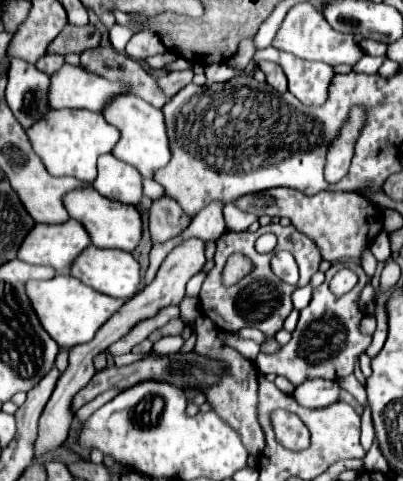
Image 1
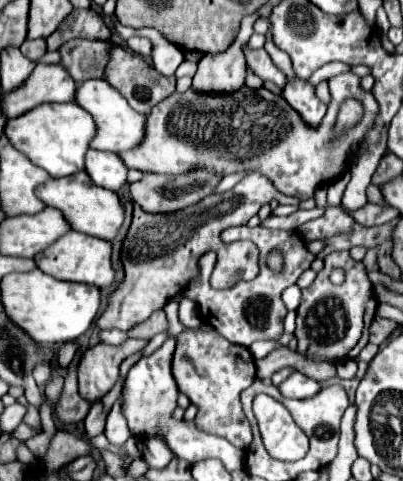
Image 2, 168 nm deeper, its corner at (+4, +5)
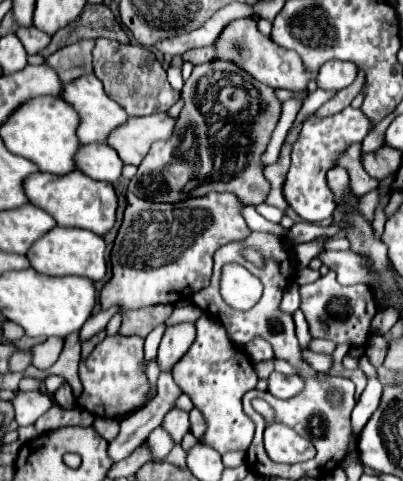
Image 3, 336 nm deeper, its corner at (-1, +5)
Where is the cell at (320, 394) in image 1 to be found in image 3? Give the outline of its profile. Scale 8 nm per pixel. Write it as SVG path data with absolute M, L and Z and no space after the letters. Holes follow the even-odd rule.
M272 372L268 376L268 392L276 398L290 398L294 394L298 394L302 390L304 382L300 376L296 374L278 374L278 372Z

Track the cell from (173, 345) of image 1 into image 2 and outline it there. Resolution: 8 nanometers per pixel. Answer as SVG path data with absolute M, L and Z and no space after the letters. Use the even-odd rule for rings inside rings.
M129 338L125 344L121 346L109 346L99 342L97 346L89 348L77 368L78 389L81 397L85 400L101 400L103 394L107 394L107 390L113 388L113 384L117 382L119 376L119 364L143 350L147 344L147 340L135 340Z

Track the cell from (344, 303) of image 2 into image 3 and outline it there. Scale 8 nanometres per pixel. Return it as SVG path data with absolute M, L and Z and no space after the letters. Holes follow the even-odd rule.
M330 270L316 282L300 286L300 310L308 320L312 338L328 338L336 344L350 342L352 346L360 346L366 344L370 336L370 322L378 312L378 306L372 290L366 284L342 286L338 284L336 274Z

